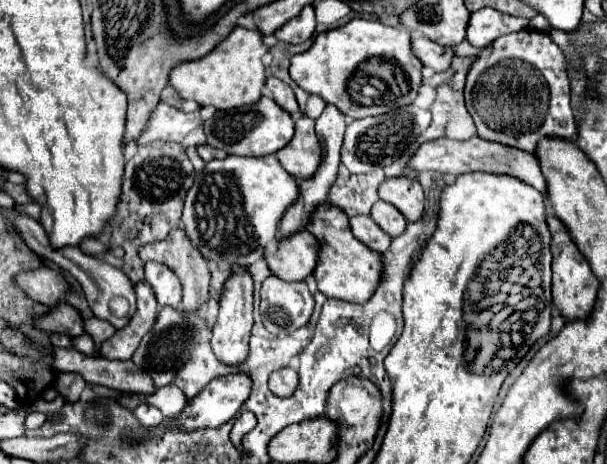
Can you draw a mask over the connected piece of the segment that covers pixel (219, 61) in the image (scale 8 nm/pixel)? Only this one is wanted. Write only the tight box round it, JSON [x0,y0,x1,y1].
[170,27,268,109]

